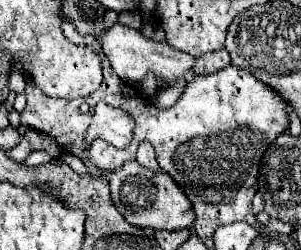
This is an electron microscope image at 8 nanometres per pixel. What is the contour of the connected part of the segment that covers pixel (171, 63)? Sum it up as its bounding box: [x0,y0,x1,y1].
[98,24,194,82]

